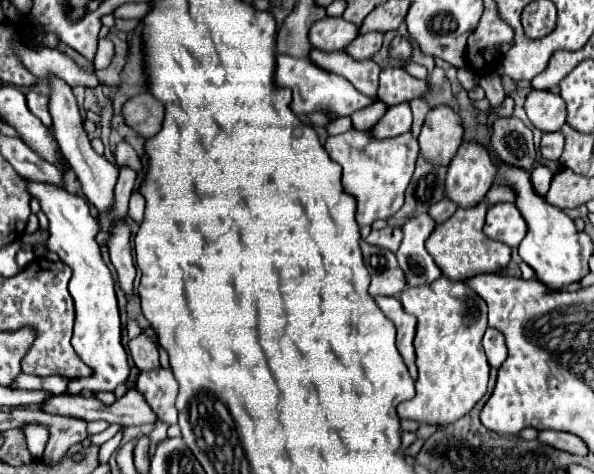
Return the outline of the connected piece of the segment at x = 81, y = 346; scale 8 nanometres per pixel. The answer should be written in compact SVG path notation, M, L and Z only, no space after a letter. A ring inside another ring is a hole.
M27 181L27 191L41 203L43 213L49 219L49 243L47 249L55 251L61 261L65 261L73 277L69 281L69 293L75 301L75 331L73 331L73 349L75 353L93 369L89 379L73 379L67 385L67 393L77 395L83 389L89 391L115 391L119 383L129 377L127 353L121 343L122 322L115 299L115 283L113 277L103 263L101 249L95 241L99 231L97 219L91 217L87 201L79 195L69 193L63 187L41 181Z

